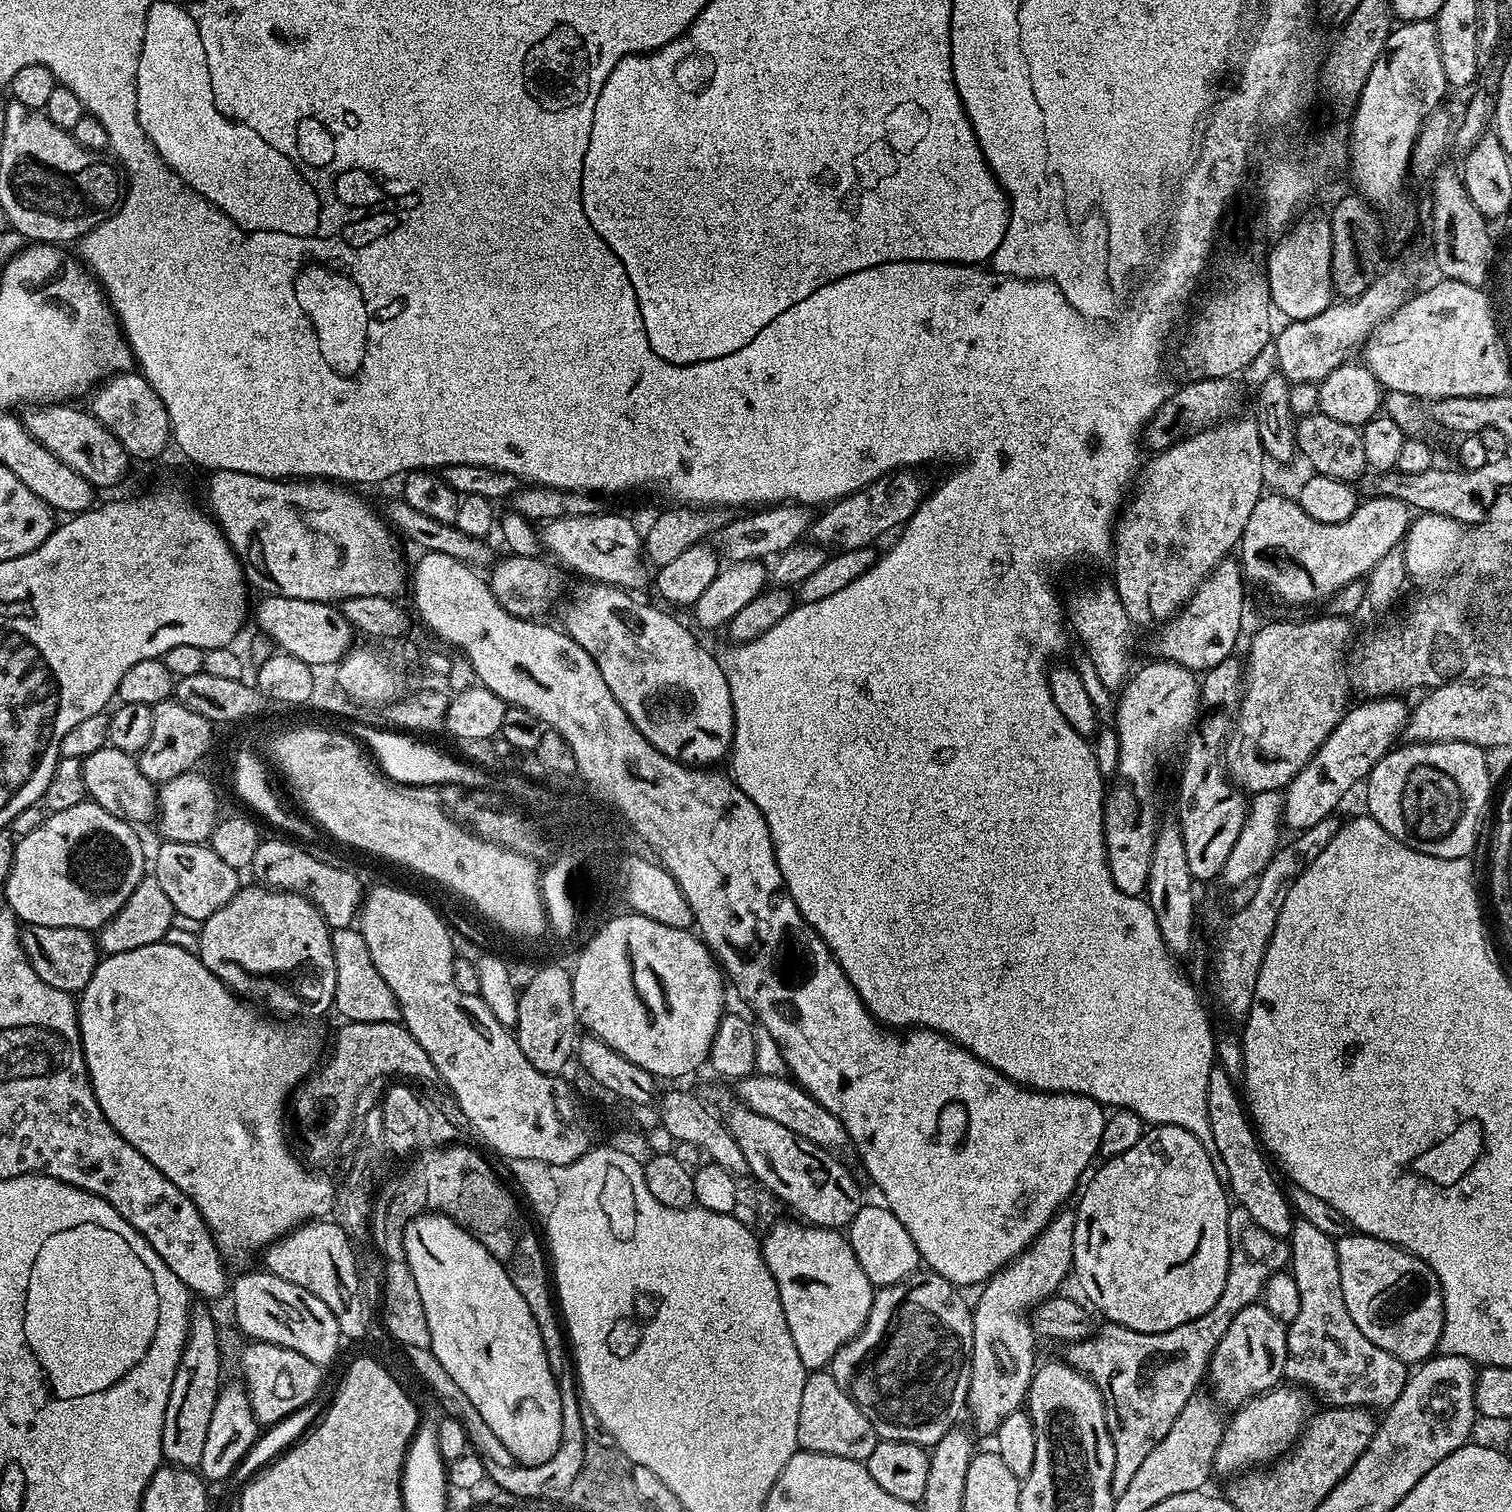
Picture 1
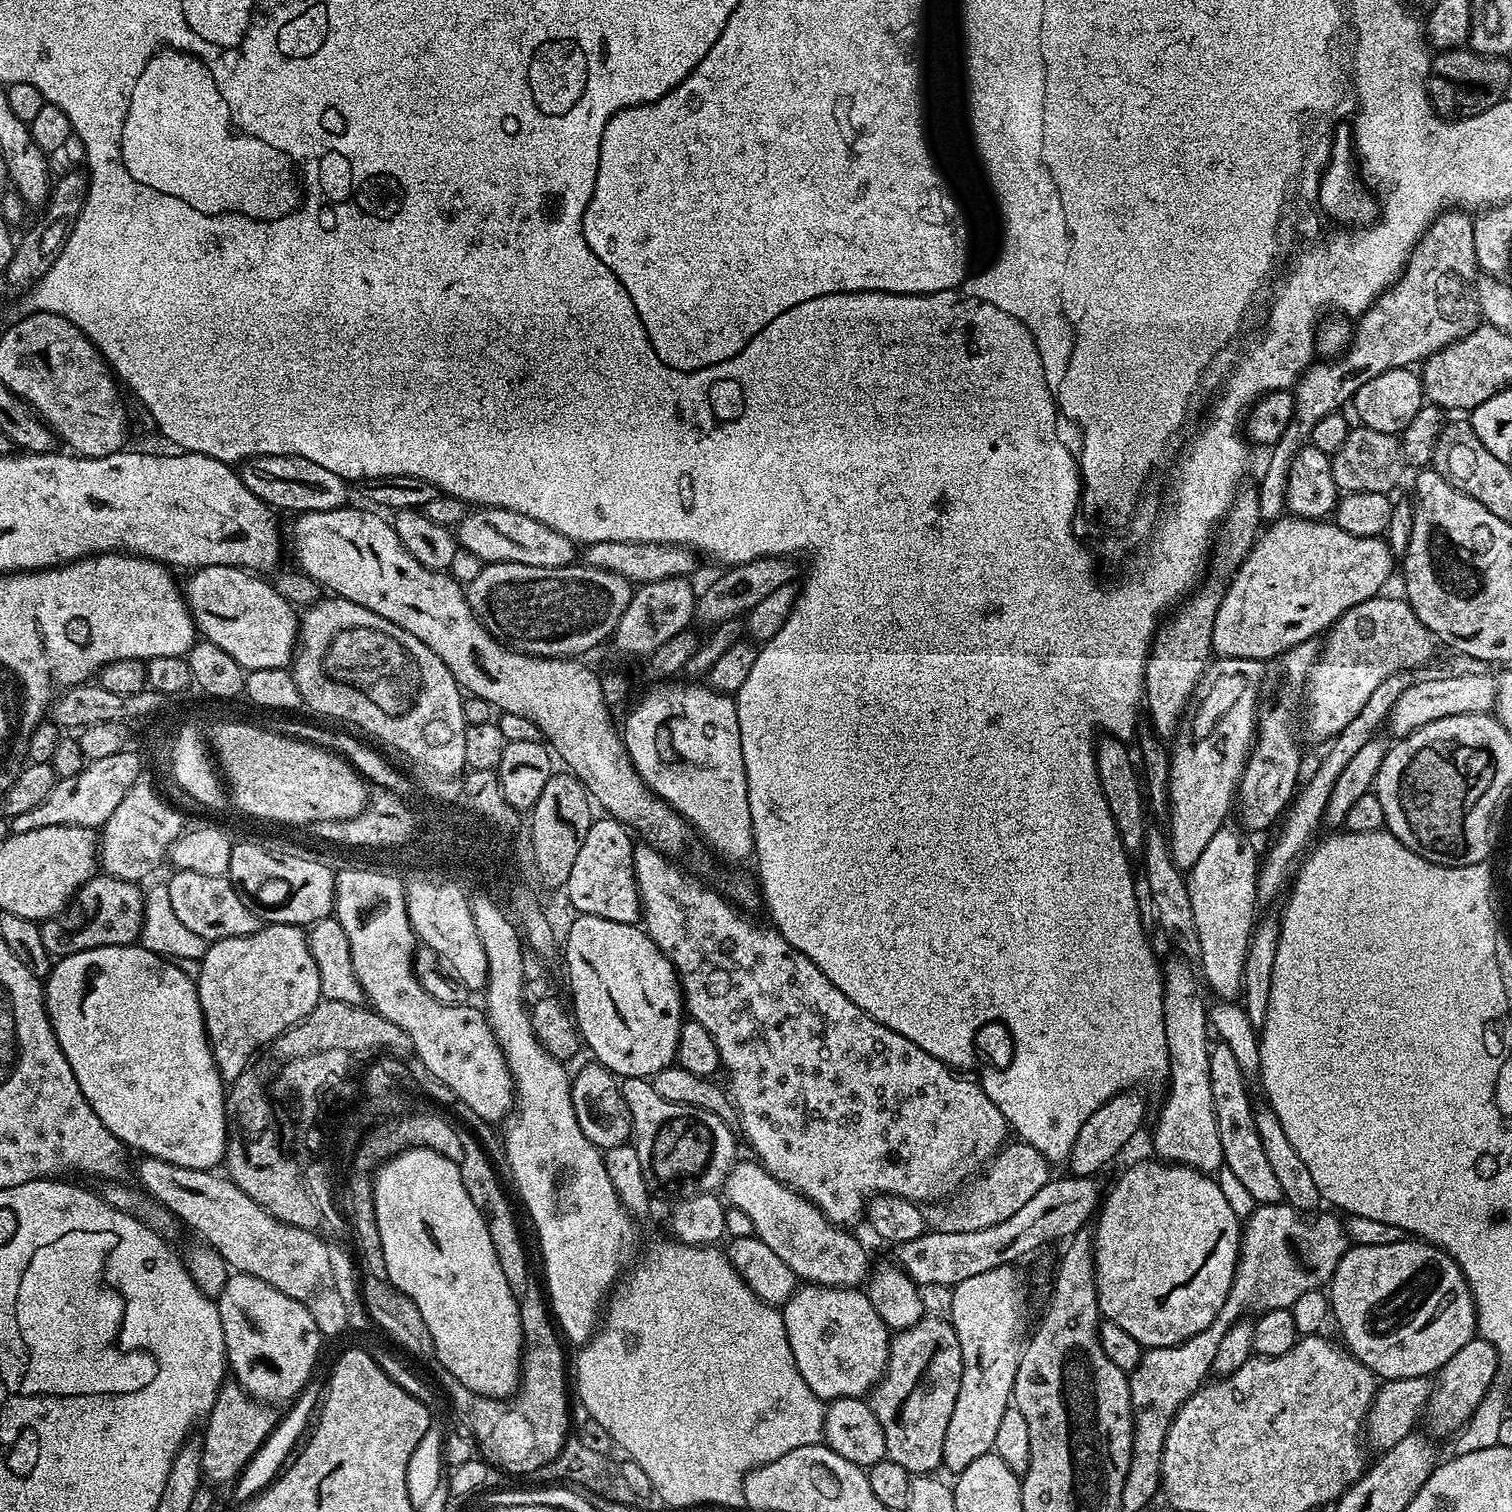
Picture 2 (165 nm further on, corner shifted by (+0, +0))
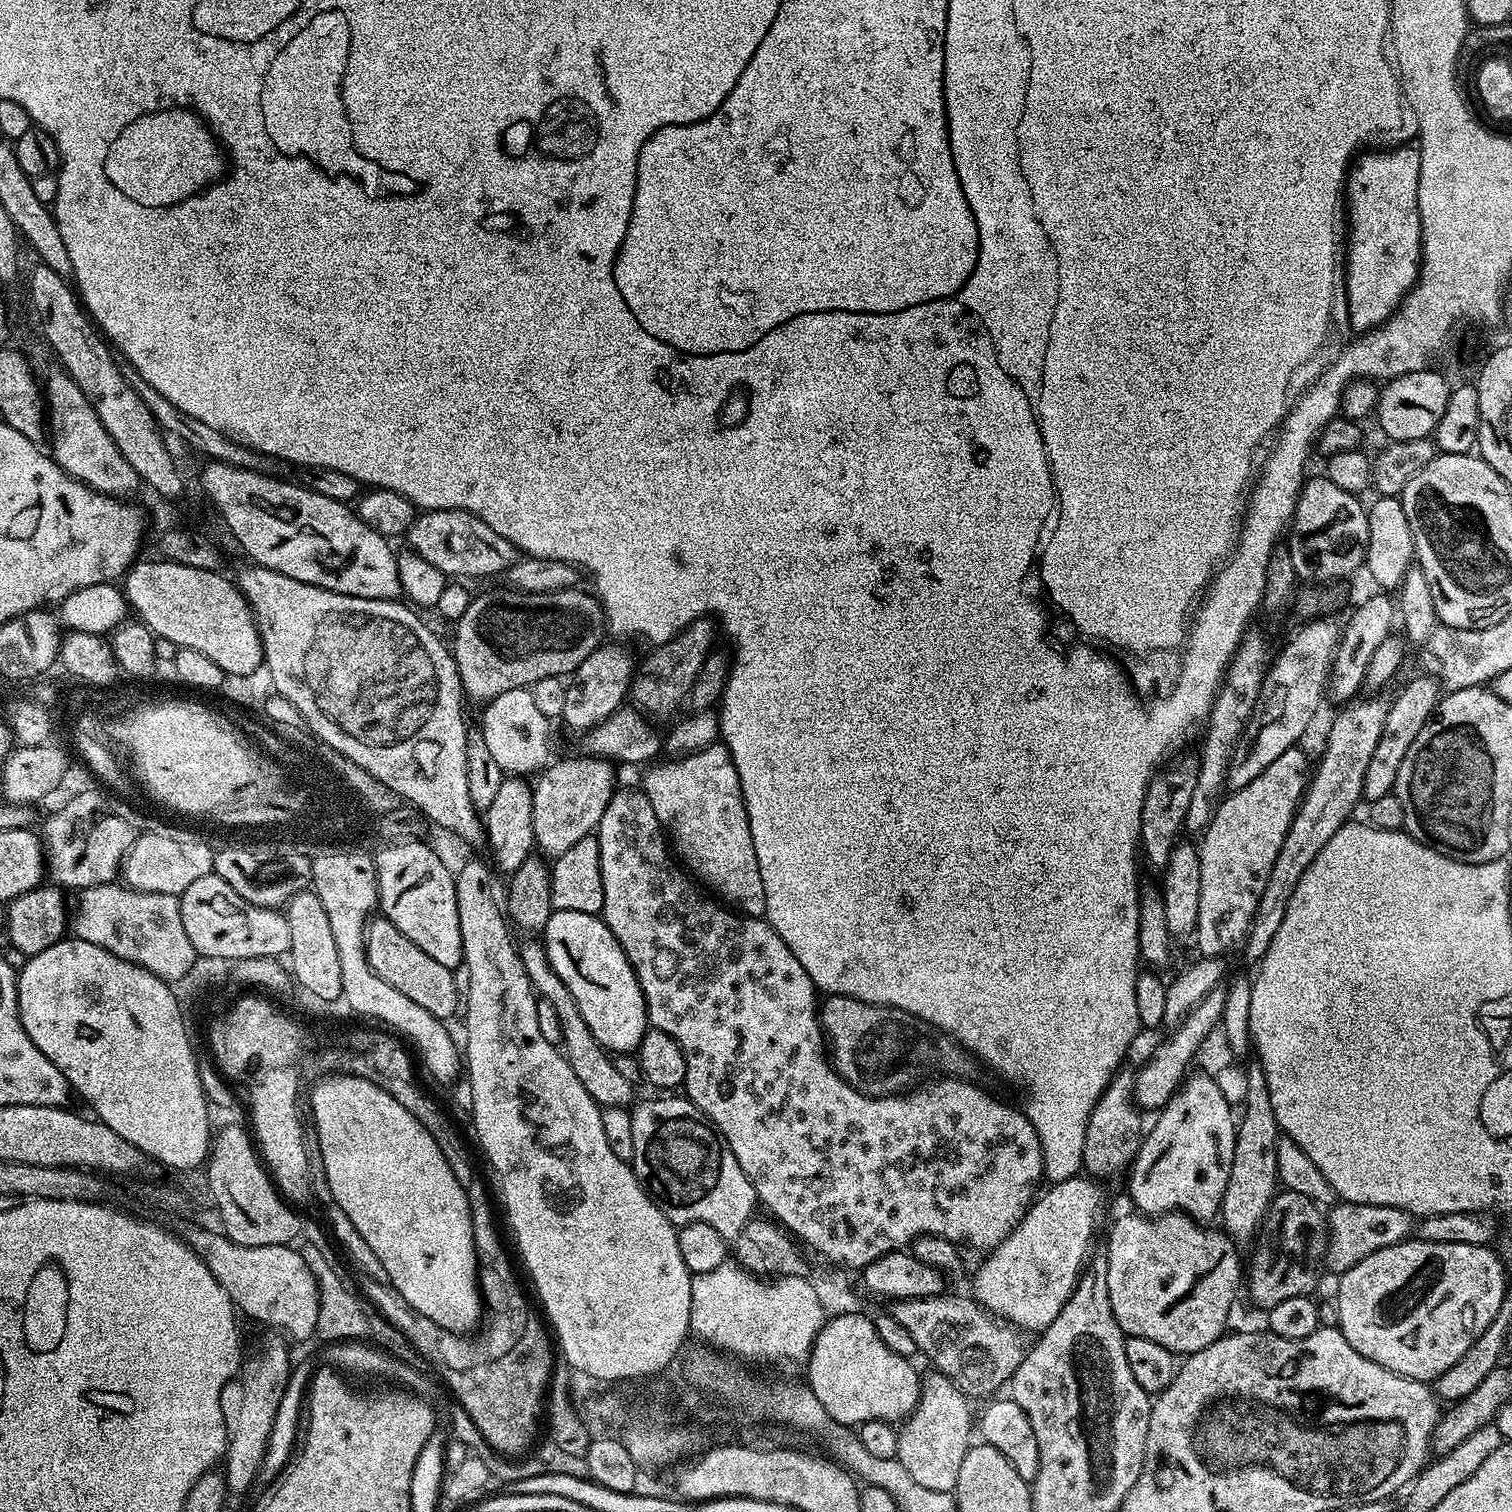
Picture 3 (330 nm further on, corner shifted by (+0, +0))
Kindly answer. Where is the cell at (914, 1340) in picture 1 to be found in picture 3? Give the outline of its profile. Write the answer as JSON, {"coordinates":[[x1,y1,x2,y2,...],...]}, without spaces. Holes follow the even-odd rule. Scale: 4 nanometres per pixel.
{"coordinates":[[935,1370,929,1373,920,1381,920,1397,916,1408,899,1425,896,1459,906,1466,914,1482,927,1486,929,1490,955,1493,958,1469,974,1440,974,1412,972,1416,969,1397,958,1390,950,1378]]}

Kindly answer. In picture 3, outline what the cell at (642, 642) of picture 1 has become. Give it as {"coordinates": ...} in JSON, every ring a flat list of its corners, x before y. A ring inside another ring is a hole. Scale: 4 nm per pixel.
{"coordinates":[[717,742,700,752,668,758,663,762,665,764,653,763,647,769,649,772,644,776,642,791,650,798,650,806,654,806,658,822,670,837,675,855,705,889,713,888,708,890,715,893,725,905,746,916,763,917,766,910,766,890,762,890,762,874,758,874,758,854,754,854,754,838,750,838,750,818,746,814,738,770,727,748,723,743]]}

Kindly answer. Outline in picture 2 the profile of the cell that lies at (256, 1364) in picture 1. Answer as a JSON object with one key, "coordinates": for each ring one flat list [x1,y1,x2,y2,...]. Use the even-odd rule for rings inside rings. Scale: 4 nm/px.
{"coordinates":[[225,1382,220,1387,214,1406,208,1411,204,1428,204,1440,200,1444,202,1462,200,1470,209,1485,231,1485,241,1471,248,1467,264,1441,272,1434,278,1423,278,1412,271,1403,264,1403,249,1396,236,1382]]}

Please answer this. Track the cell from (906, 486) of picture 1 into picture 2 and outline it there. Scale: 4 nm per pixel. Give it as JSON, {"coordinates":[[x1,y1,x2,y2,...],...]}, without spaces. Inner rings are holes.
{"coordinates":[[759,556,757,560,751,560,746,564,731,565,727,570,721,571,724,573,705,592,701,591,699,593,696,601,695,619,708,624,707,626,715,626,726,622,727,619,747,617,748,612,754,610,754,606,758,606,758,602,762,602,762,598,766,598,766,594,772,593,773,590,778,590,778,586,786,586,797,579,795,577,796,564,797,561,795,559,783,556]]}

